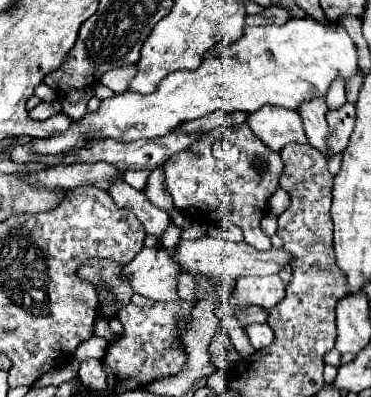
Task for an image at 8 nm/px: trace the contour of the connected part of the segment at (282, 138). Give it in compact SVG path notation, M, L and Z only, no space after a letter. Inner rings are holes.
M263 107L247 119L253 133L273 151L281 151L289 143L307 143L301 117L297 111L283 107Z

